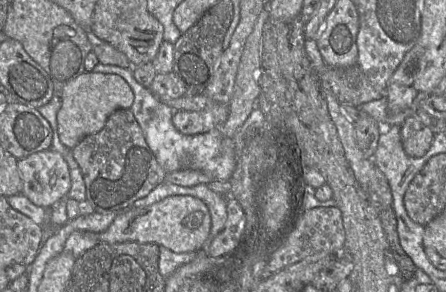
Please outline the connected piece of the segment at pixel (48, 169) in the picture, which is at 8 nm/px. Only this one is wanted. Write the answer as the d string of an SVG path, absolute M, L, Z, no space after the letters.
M47 149L19 159L22 194L37 206L49 208L71 188L69 166L62 154Z

